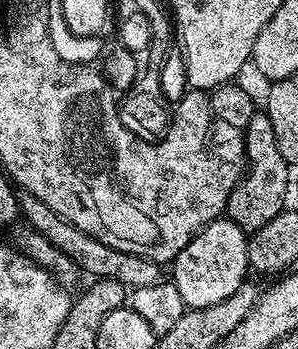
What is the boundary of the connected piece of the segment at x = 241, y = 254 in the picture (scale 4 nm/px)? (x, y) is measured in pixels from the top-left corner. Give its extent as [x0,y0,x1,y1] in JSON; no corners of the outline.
[170,216,250,308]

